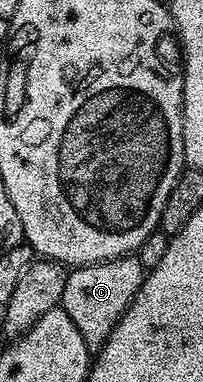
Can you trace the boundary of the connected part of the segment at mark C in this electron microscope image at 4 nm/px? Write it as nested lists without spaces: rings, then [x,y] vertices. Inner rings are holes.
[[[139,257],[115,258],[109,262],[95,262],[89,266],[78,266],[67,271],[60,297],[59,309],[74,320],[74,328],[82,332],[82,340],[90,348],[104,345],[110,332],[120,322],[126,308],[134,300],[138,288],[144,282],[144,265]]]

